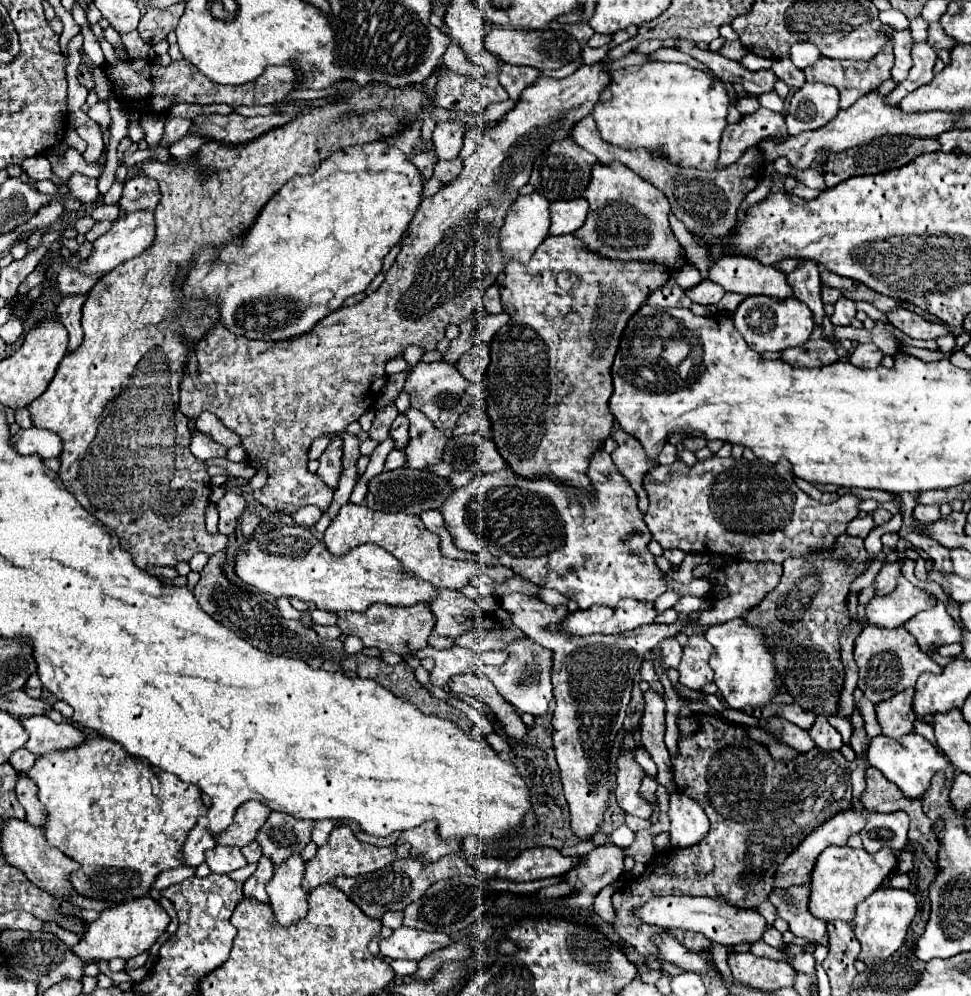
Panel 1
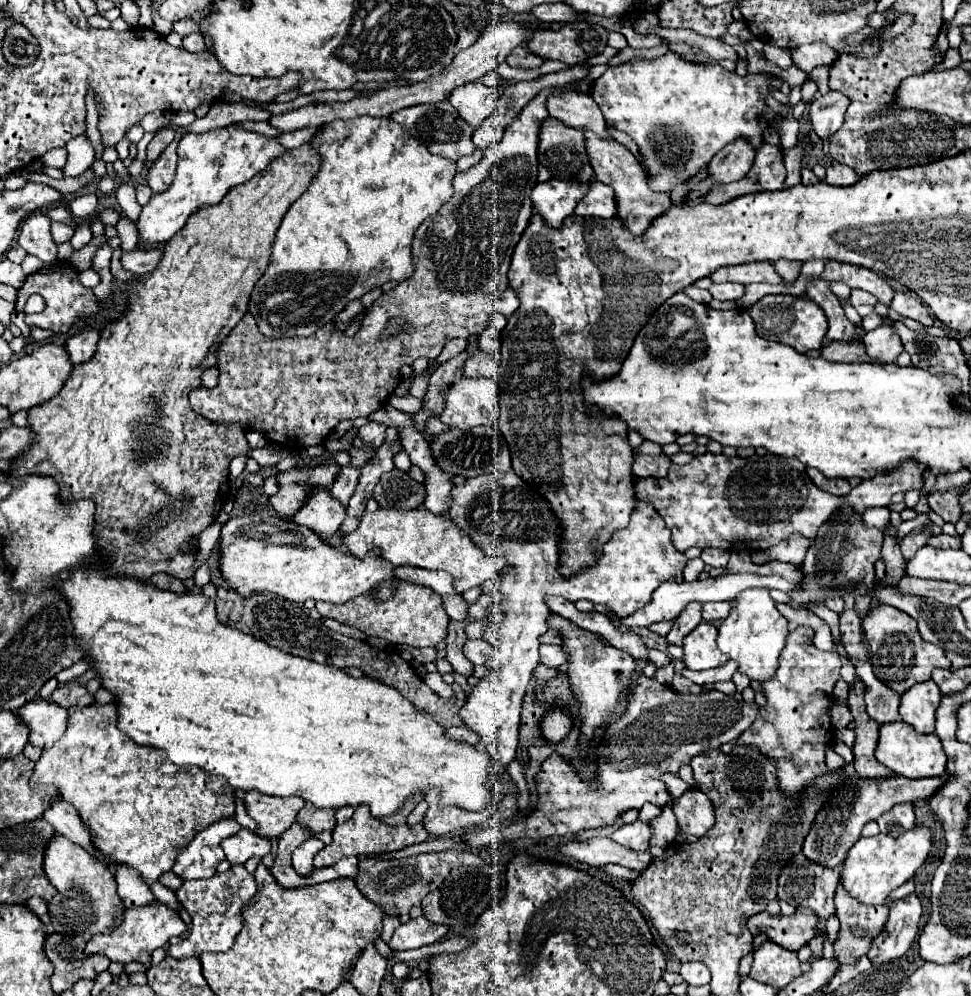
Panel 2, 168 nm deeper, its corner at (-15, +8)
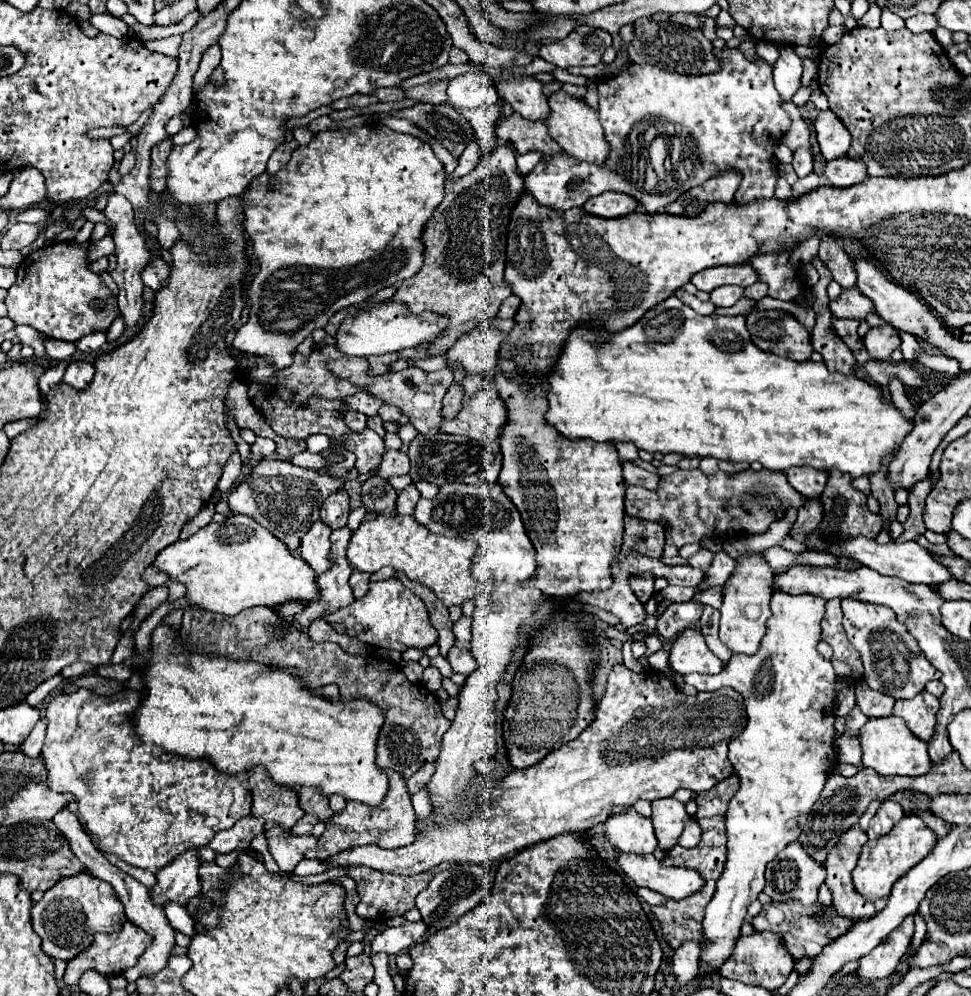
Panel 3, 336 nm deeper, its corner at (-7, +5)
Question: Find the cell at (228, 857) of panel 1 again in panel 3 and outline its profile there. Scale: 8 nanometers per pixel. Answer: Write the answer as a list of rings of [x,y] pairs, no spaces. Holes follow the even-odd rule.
[[[243,817],[239,819],[237,825],[233,825],[227,831],[219,831],[209,847],[217,853],[217,855],[227,855],[231,851],[247,851],[251,845],[251,839],[259,833],[263,833],[263,821],[257,817]]]

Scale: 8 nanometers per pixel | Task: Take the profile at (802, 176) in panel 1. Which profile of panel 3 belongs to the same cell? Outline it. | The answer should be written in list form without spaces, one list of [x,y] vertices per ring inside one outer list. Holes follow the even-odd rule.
[[[841,157],[825,165],[825,177],[833,187],[851,187],[857,183],[863,183],[869,175],[861,161]]]

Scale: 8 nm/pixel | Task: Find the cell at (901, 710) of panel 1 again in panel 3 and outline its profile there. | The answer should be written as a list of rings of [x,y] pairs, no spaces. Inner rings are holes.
[[[923,691],[913,699],[899,699],[895,701],[893,715],[901,717],[911,733],[923,741],[929,741],[935,727],[935,713],[939,709],[939,699],[931,693]]]

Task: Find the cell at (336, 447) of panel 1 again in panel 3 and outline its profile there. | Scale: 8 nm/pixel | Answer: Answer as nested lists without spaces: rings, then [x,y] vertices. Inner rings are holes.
[[[339,489],[335,493],[331,493],[331,497],[327,497],[327,501],[323,503],[321,509],[321,519],[331,527],[331,529],[339,529],[347,523],[347,517],[351,513],[349,507],[349,493],[345,489]]]

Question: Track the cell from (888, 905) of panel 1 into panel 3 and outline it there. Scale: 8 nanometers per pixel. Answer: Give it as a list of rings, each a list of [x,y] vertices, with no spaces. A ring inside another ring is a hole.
[[[905,917],[903,925],[899,925],[899,929],[889,933],[885,943],[877,945],[867,957],[863,957],[859,961],[857,973],[861,977],[869,977],[869,979],[887,977],[887,975],[895,973],[901,957],[909,949],[911,937],[913,937],[913,917]]]

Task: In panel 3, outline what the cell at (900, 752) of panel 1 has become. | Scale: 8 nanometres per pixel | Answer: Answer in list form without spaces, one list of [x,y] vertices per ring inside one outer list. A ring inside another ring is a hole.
[[[881,717],[881,719],[869,719],[861,727],[861,747],[863,747],[863,765],[875,769],[879,775],[907,775],[907,777],[919,777],[923,773],[929,773],[931,759],[927,753],[927,743],[917,739],[899,717]]]

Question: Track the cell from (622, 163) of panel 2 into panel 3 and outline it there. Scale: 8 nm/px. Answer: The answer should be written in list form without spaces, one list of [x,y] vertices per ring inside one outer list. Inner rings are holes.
[[[557,91],[553,97],[549,97],[549,107],[551,107],[551,115],[547,119],[549,135],[561,145],[561,149],[579,161],[603,165],[609,157],[609,143],[603,137],[603,127],[599,123],[597,113],[591,107],[587,107],[581,99],[575,99],[563,91]]]

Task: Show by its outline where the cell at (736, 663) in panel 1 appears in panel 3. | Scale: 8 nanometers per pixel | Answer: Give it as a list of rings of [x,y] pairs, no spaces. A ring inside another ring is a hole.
[[[759,553],[737,557],[737,567],[733,575],[725,583],[723,591],[723,605],[721,605],[721,627],[719,627],[719,639],[731,653],[745,653],[753,655],[759,651],[761,639],[767,633],[767,621],[771,617],[771,575],[773,571],[769,565],[759,557]]]

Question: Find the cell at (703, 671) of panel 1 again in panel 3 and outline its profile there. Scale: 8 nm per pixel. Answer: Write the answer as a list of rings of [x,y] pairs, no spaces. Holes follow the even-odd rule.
[[[685,629],[671,643],[669,663],[673,671],[681,675],[689,673],[719,673],[723,669],[721,659],[707,647],[699,629]]]

